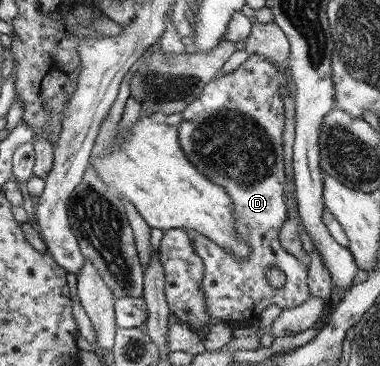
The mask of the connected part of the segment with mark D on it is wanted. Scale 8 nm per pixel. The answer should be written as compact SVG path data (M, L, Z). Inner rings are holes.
M261 54L251 55L243 64L241 64L234 71L223 74L218 78L213 78L207 86L204 87L203 93L196 99L191 105L187 106L183 111L183 121L177 126L179 128L180 146L188 156L196 168L202 172L203 175L209 176L215 183L218 183L221 187L224 187L226 194L231 196L234 207L236 208L236 230L237 235L241 239L247 240L247 243L251 245L252 254L249 258L241 258L233 256L233 253L229 253L228 249L221 248L221 245L214 243L209 237L203 236L199 231L196 231L195 237L192 241L193 248L196 249L197 255L204 261L204 282L201 283L201 287L204 289L205 303L208 305L208 315L212 317L213 322L230 322L239 321L240 323L248 323L248 325L258 325L261 321L261 313L272 305L277 305L281 309L294 309L301 306L303 303L309 300L309 284L308 284L308 267L301 263L300 259L297 259L291 253L283 247L280 241L280 227L287 221L289 211L285 199L283 199L283 191L285 191L285 167L283 167L283 141L281 141L281 135L283 135L283 127L285 127L285 105L283 105L283 99L279 93L279 89L285 91L287 87L288 77L292 78L292 71L289 69L289 63L287 61L287 68L284 69L284 73L274 64L269 58L262 56ZM277 266L283 274L286 276L285 286L281 289L273 289L267 281L267 268Z

